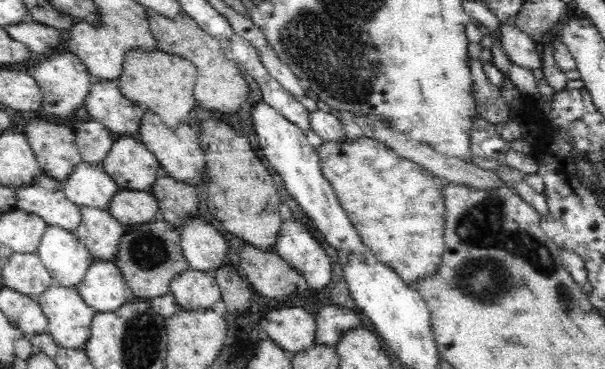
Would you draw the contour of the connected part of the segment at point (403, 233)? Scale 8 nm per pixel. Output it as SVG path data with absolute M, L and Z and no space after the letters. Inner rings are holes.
M362 135L345 141L323 141L317 148L324 178L330 181L340 205L356 227L369 254L390 266L408 284L418 284L439 269L444 254L445 200L441 192L448 181L425 170L423 166L395 153L384 142Z

